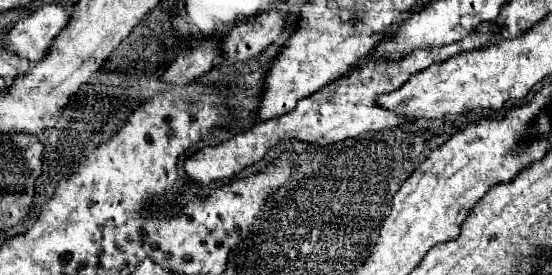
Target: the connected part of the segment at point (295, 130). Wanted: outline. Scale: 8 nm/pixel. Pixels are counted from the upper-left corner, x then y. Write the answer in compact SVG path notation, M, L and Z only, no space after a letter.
M480 24L480 28L476 28L464 40L460 40L460 44L450 44L450 46L432 48L432 50L416 50L412 56L408 56L400 62L374 62L374 60L364 62L364 64L352 68L352 72L348 76L342 76L340 80L334 80L332 84L324 86L322 90L314 92L312 96L300 100L292 112L288 112L280 118L274 118L274 120L254 124L248 130L248 136L246 136L246 132L242 132L242 134L236 134L230 140L224 140L216 146L206 146L206 148L198 150L190 158L186 158L184 172L190 182L206 186L206 184L226 180L226 178L240 174L248 166L264 160L270 148L274 148L282 142L288 142L288 140L300 140L300 142L314 144L314 146L332 146L332 144L342 142L346 138L356 138L364 132L376 132L382 128L400 126L400 116L392 116L392 112L384 112L384 108L376 108L376 104L374 104L376 96L400 88L412 74L426 70L430 64L444 62L460 52L470 52L470 50L482 48L490 40L490 36L494 36L494 32L498 32L496 24Z

